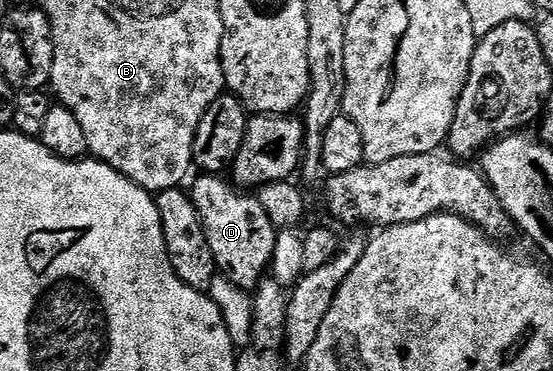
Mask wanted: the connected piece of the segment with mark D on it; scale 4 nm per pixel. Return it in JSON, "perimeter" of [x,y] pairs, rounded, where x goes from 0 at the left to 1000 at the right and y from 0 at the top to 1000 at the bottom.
{"perimeter":[[[360,472],[353,491],[351,485],[344,491],[347,499],[342,499],[342,518],[356,558],[356,580],[363,580],[367,593],[371,644],[378,644],[378,677],[385,677],[391,728],[429,774],[459,784],[488,728],[501,655],[501,612],[488,596],[467,528],[432,531],[434,512],[416,485],[410,485],[412,491],[403,485],[410,482],[396,472]]]}

